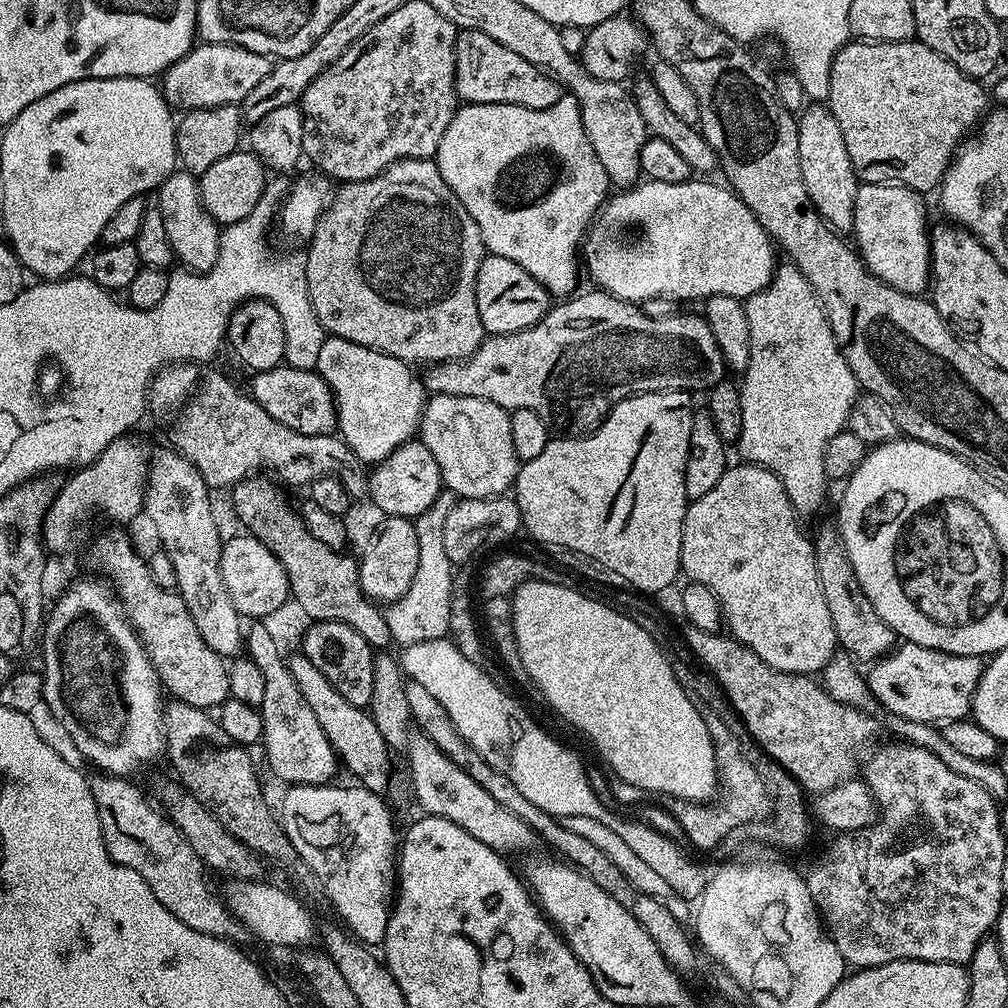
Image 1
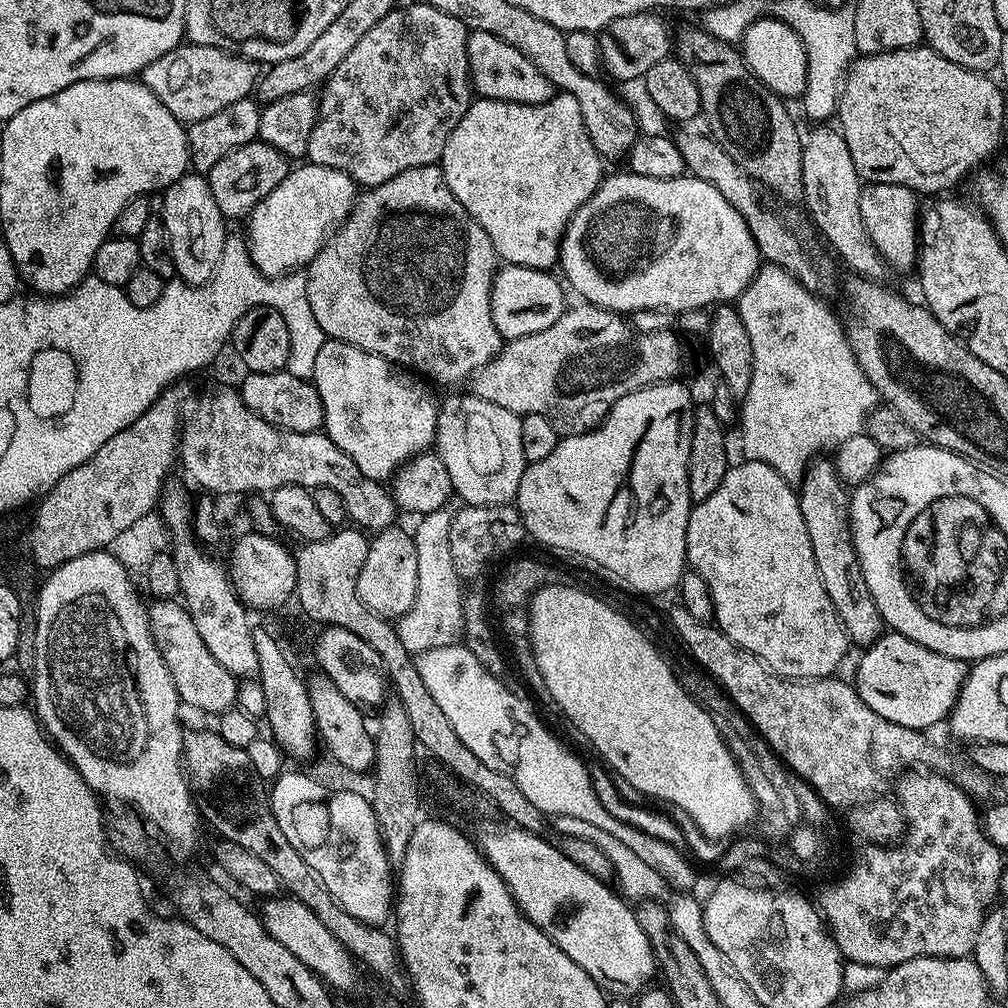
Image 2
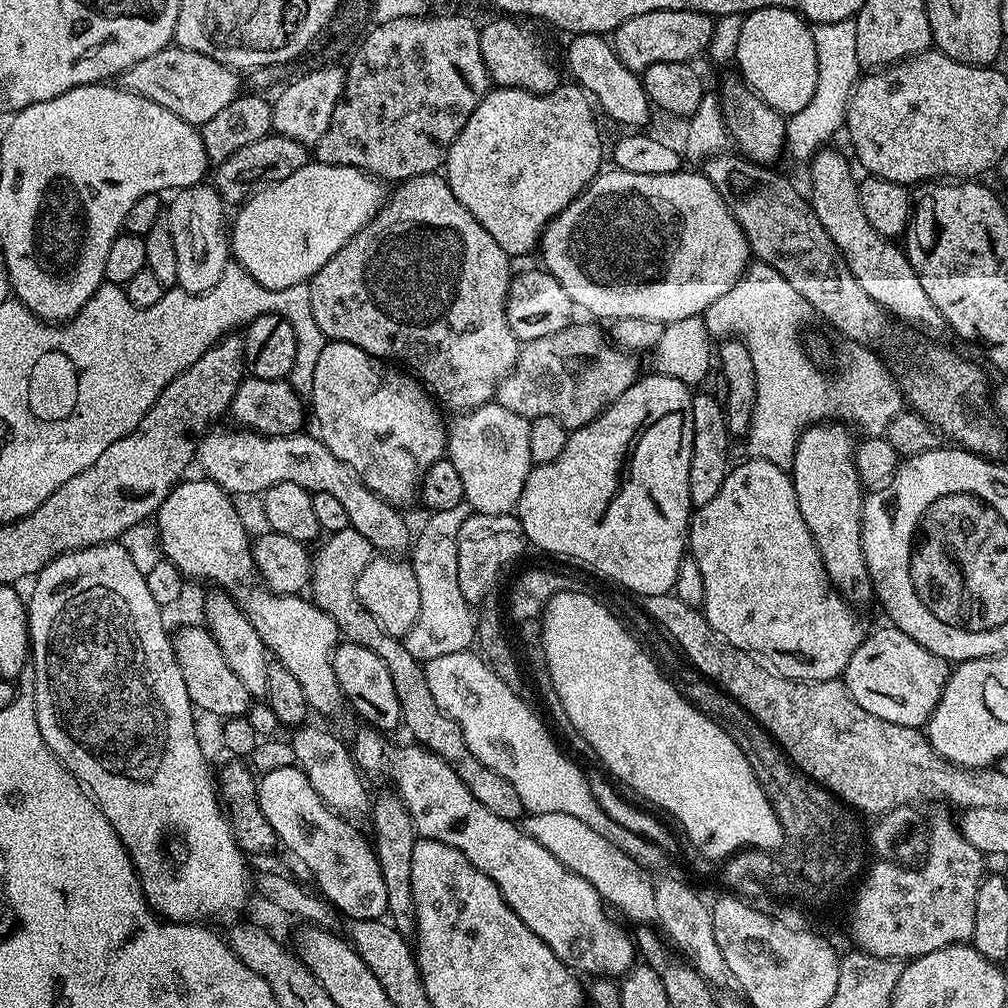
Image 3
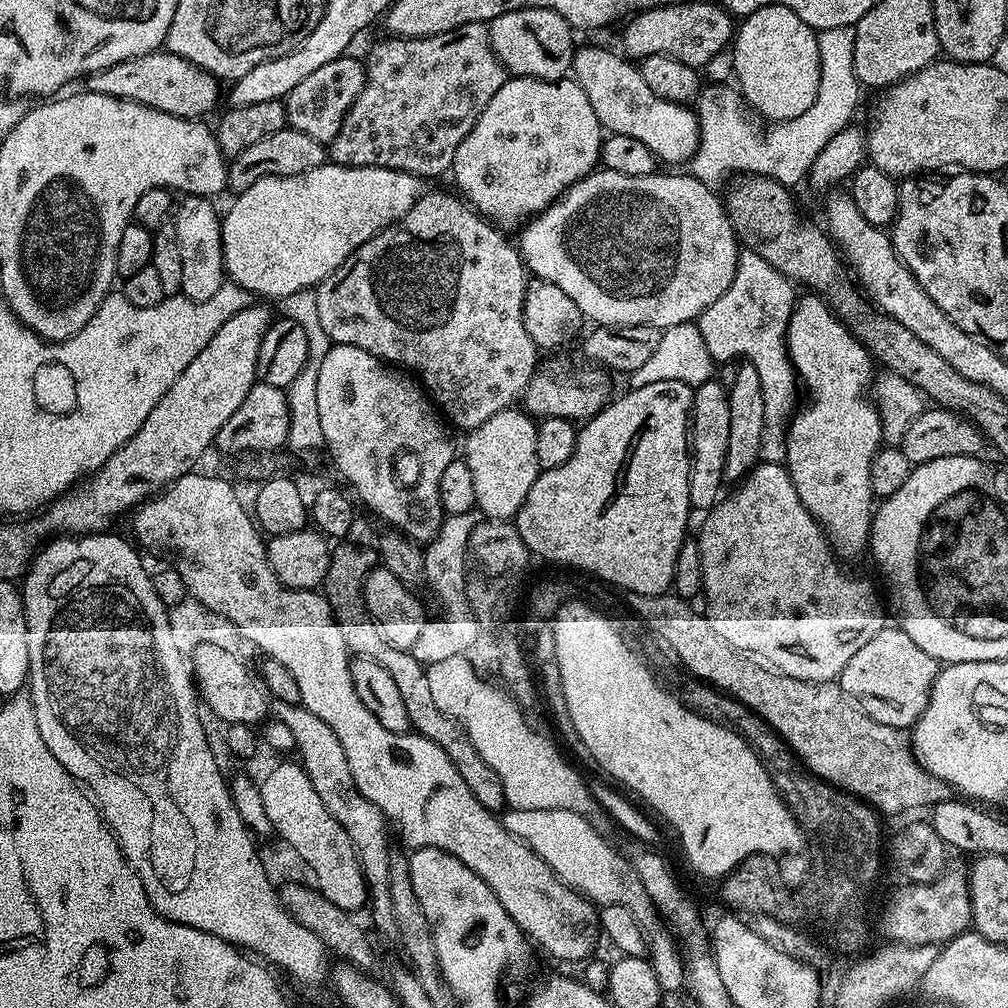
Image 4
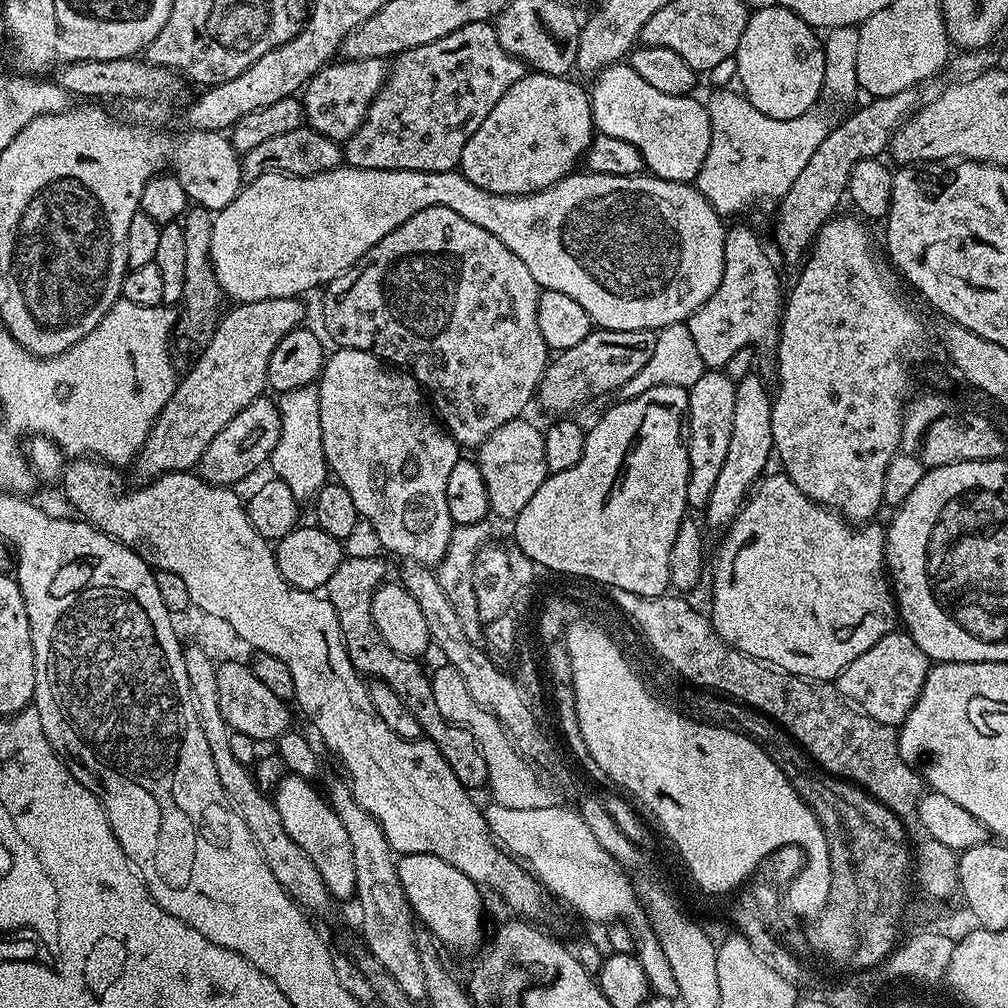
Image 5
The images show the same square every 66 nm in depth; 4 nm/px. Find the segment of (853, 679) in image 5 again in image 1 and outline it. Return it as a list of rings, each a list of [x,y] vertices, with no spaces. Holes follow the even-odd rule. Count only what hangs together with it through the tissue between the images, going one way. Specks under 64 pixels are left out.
[[[900,642],[893,647],[886,656],[871,665],[866,672],[868,689],[872,692],[872,699],[877,705],[885,708],[885,713],[901,716],[911,720],[913,725],[936,724],[963,720],[971,713],[972,699],[978,690],[978,682],[984,673],[985,661],[979,656],[963,656],[962,654],[950,654],[942,650],[934,650],[926,646]]]

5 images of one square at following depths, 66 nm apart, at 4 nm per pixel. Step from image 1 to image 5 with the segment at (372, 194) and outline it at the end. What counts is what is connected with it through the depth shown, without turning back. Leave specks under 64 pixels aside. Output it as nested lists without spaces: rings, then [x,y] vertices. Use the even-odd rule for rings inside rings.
[[[430,206],[430,210],[418,210],[418,214],[414,214],[414,218],[406,218],[406,222],[402,222],[402,226],[390,230],[390,234],[386,234],[386,238],[382,238],[382,242],[378,242],[378,246],[374,246],[358,263],[347,268],[342,274],[338,274],[338,278],[334,278],[326,285],[322,292],[324,295],[324,328],[328,331],[328,336],[333,340],[336,348],[366,350],[389,365],[399,366],[401,369],[411,372],[420,387],[430,397],[435,411],[442,417],[444,427],[456,439],[456,443],[460,445],[461,449],[476,450],[486,442],[486,438],[490,438],[496,430],[506,426],[506,422],[519,420],[525,415],[524,407],[531,400],[533,403],[540,386],[540,379],[548,369],[550,349],[542,338],[542,330],[538,330],[538,302],[541,291],[534,274],[530,274],[530,270],[526,270],[526,262],[522,262],[522,258],[518,258],[518,254],[514,254],[514,250],[510,250],[502,242],[498,242],[498,238],[494,238],[494,234],[490,234],[490,230],[482,230],[482,226],[474,226],[474,222],[466,222],[466,218],[462,218],[462,214],[454,214],[454,210],[450,210],[446,206]]]

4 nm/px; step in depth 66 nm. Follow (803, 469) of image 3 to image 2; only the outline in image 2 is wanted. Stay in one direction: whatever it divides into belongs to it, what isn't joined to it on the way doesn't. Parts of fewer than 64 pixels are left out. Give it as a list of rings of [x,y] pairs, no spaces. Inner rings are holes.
[[[813,459],[798,485],[802,522],[806,522],[806,534],[810,534],[810,550],[814,550],[814,562],[818,562],[818,578],[822,578],[822,586],[826,586],[826,594],[849,641],[853,645],[867,646],[881,636],[886,625],[874,606],[870,586],[866,586],[866,578],[862,575],[862,566],[854,550],[849,489],[838,474],[835,463],[831,459],[824,459]]]

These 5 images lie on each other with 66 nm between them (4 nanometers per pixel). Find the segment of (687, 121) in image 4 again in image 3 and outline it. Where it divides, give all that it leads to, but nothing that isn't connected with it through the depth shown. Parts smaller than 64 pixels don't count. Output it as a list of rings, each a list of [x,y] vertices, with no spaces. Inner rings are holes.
[[[581,32],[573,35],[568,44],[568,68],[572,71],[571,79],[579,87],[591,90],[593,93],[604,92],[598,108],[605,112],[612,120],[620,124],[636,124],[632,126],[644,126],[648,120],[650,105],[648,95],[644,93],[644,81],[635,72],[631,72],[618,58],[611,43],[601,33]]]

